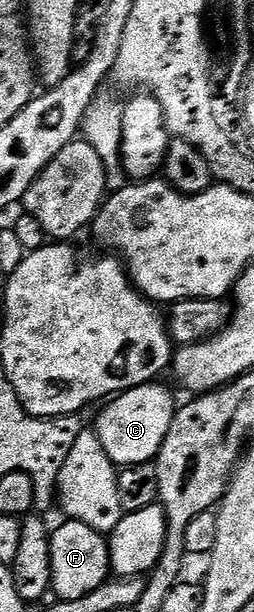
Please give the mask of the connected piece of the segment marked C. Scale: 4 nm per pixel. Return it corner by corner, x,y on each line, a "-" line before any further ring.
161,381
144,383
122,391
121,394
112,396
100,408
102,411
98,413
95,424
97,439
103,445
107,457
111,457
118,468
152,463
167,437
167,429
171,429
171,421
178,406
178,400
173,400
172,393

